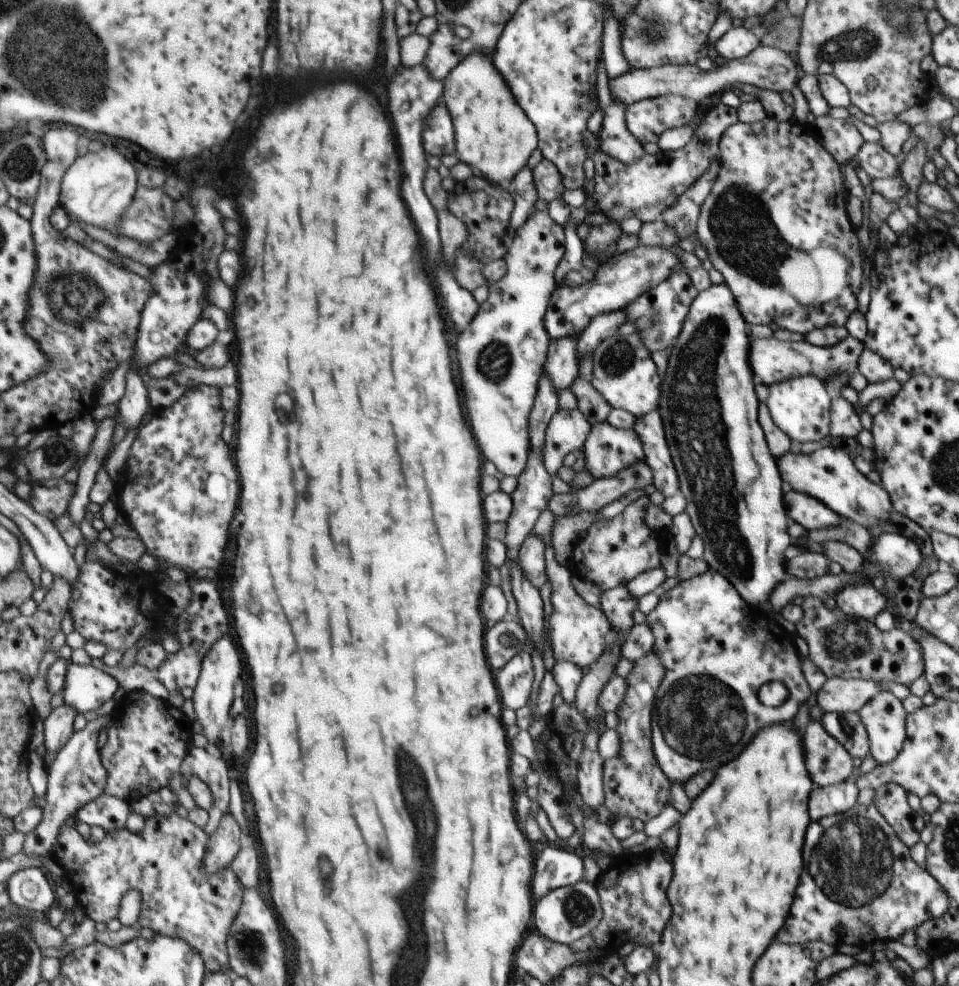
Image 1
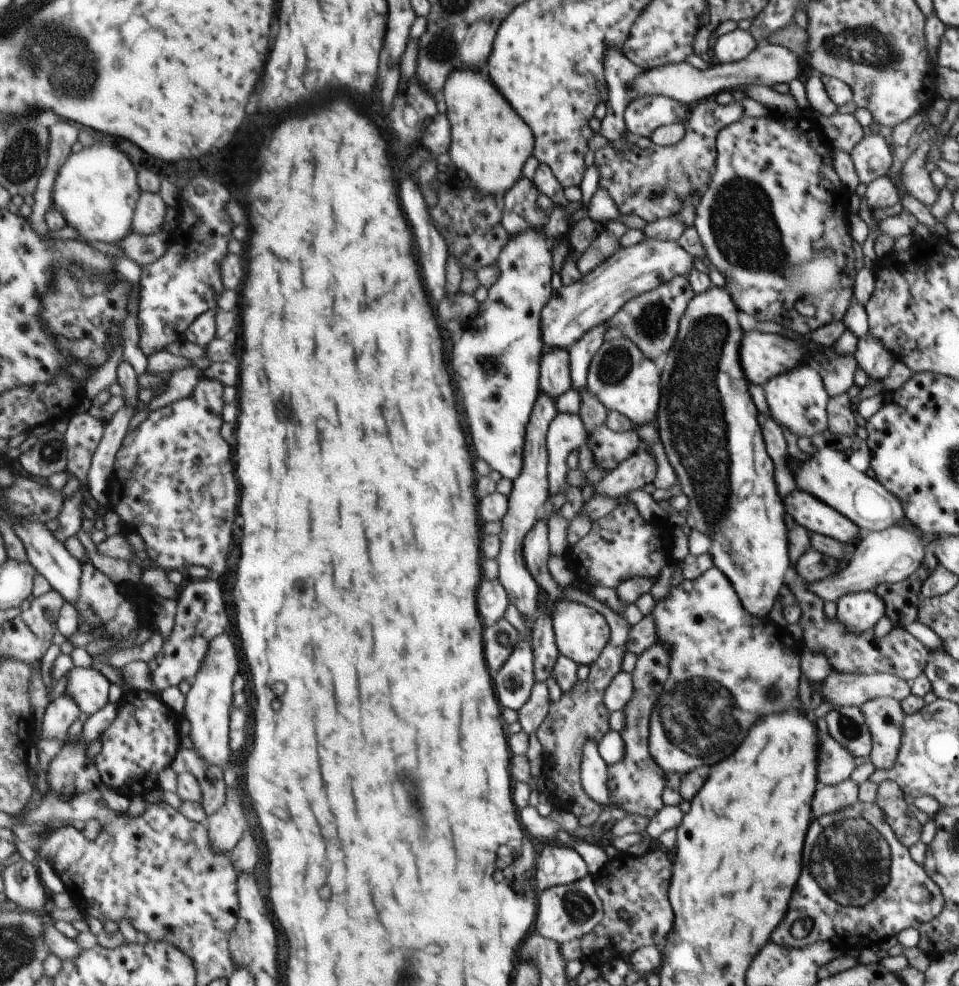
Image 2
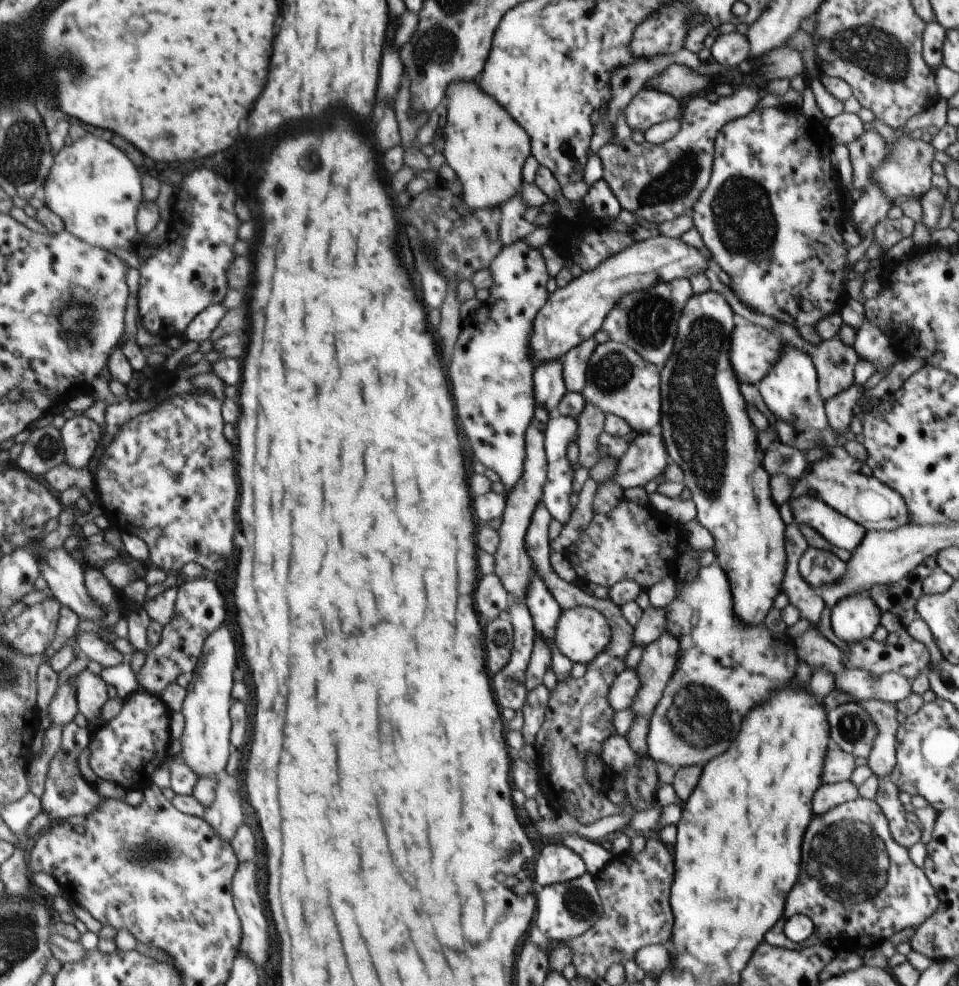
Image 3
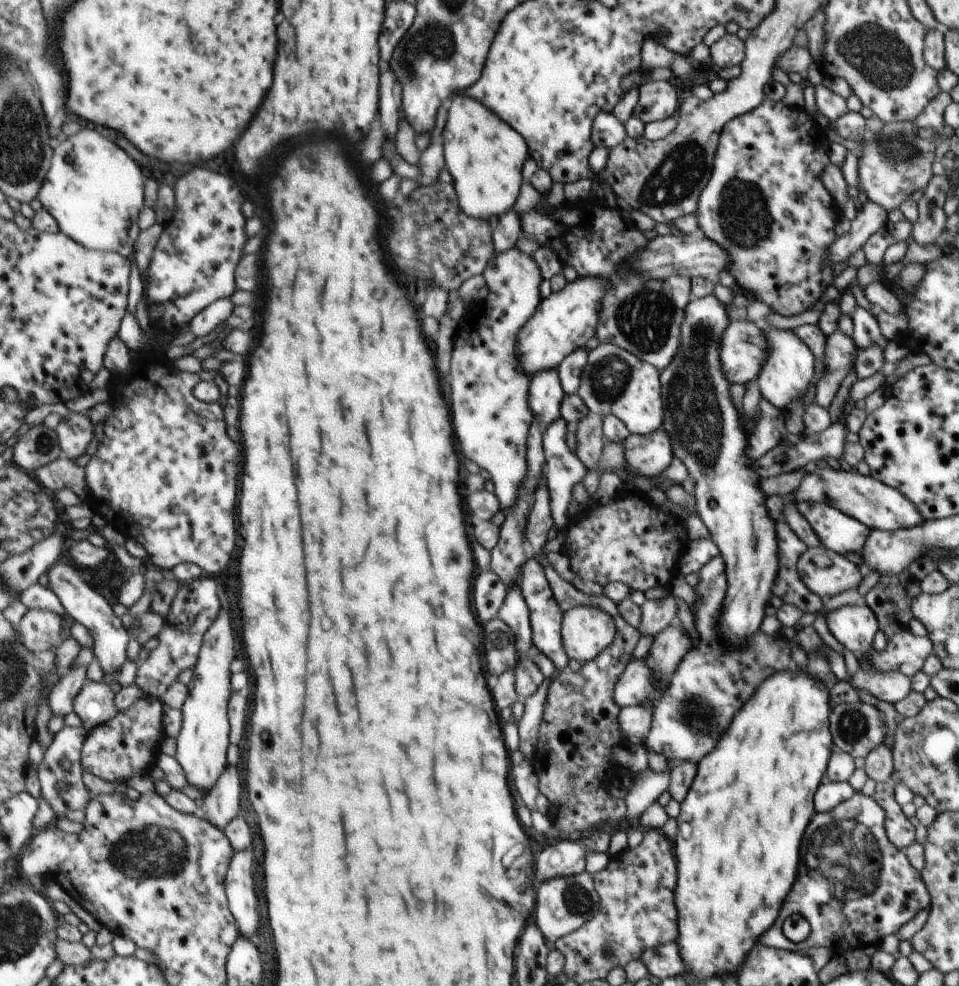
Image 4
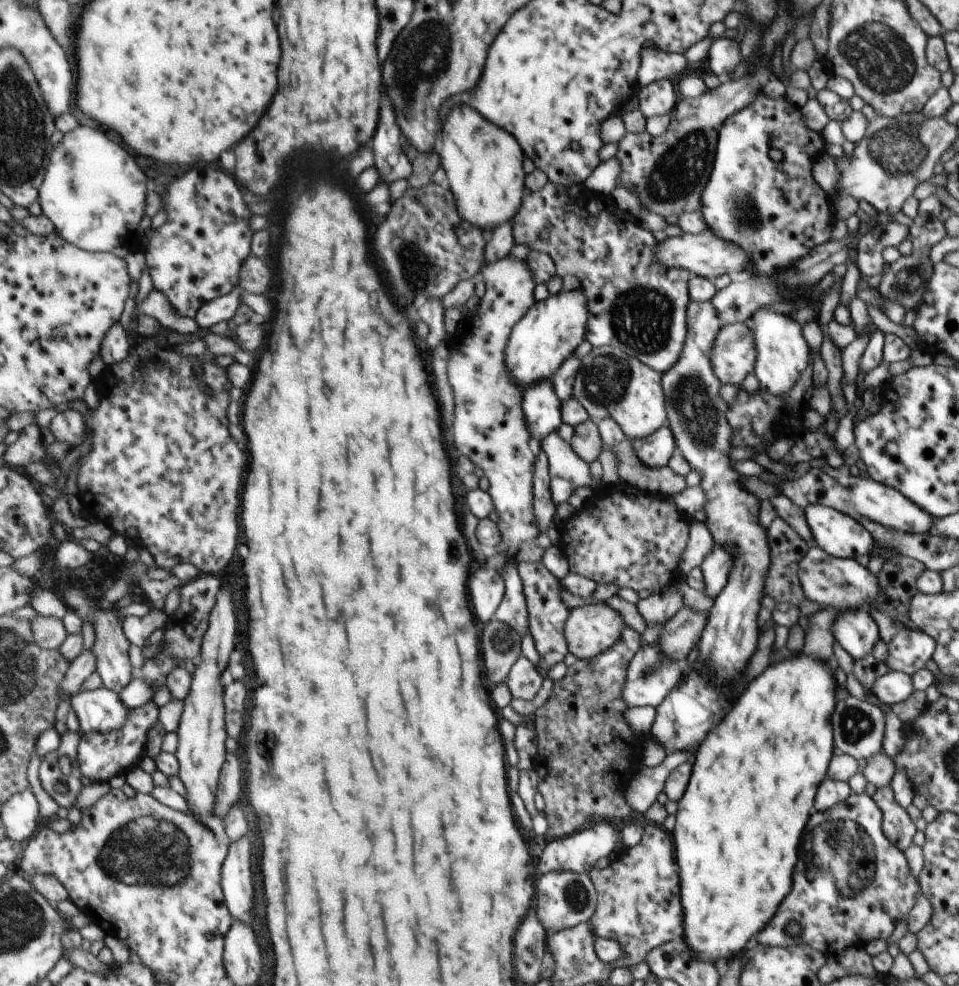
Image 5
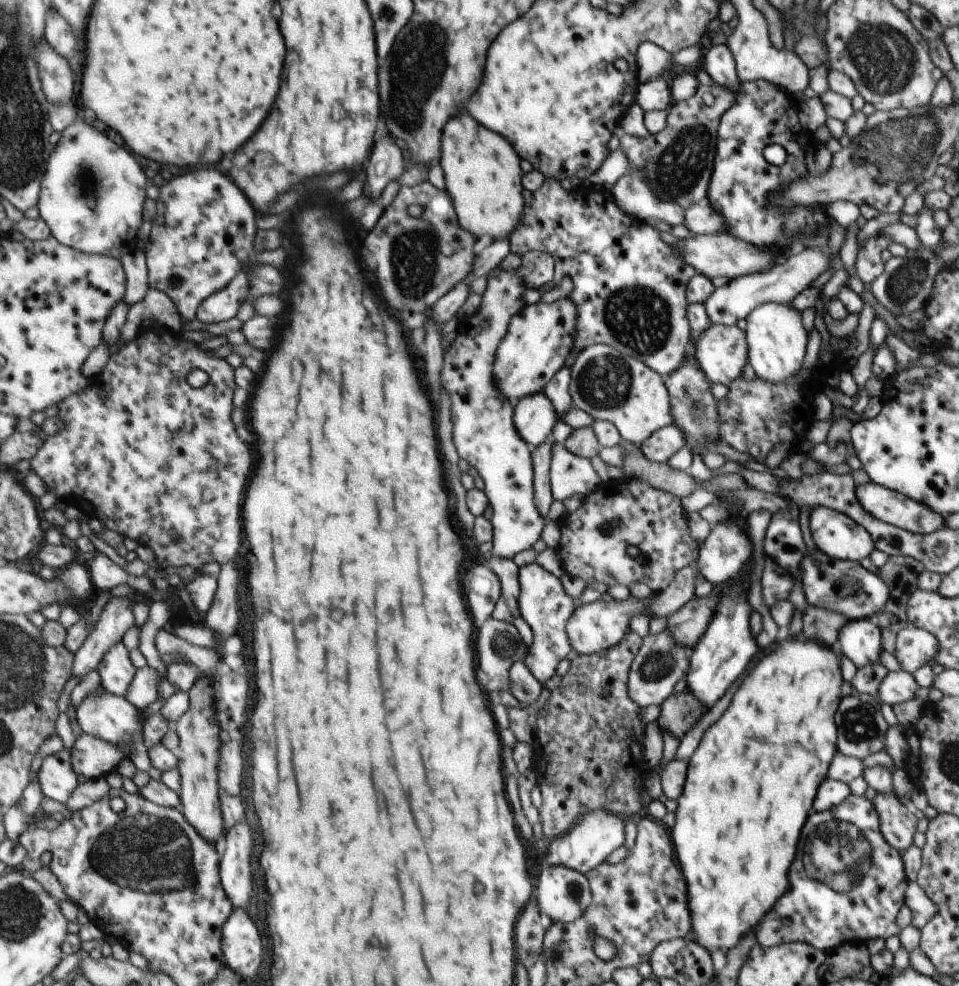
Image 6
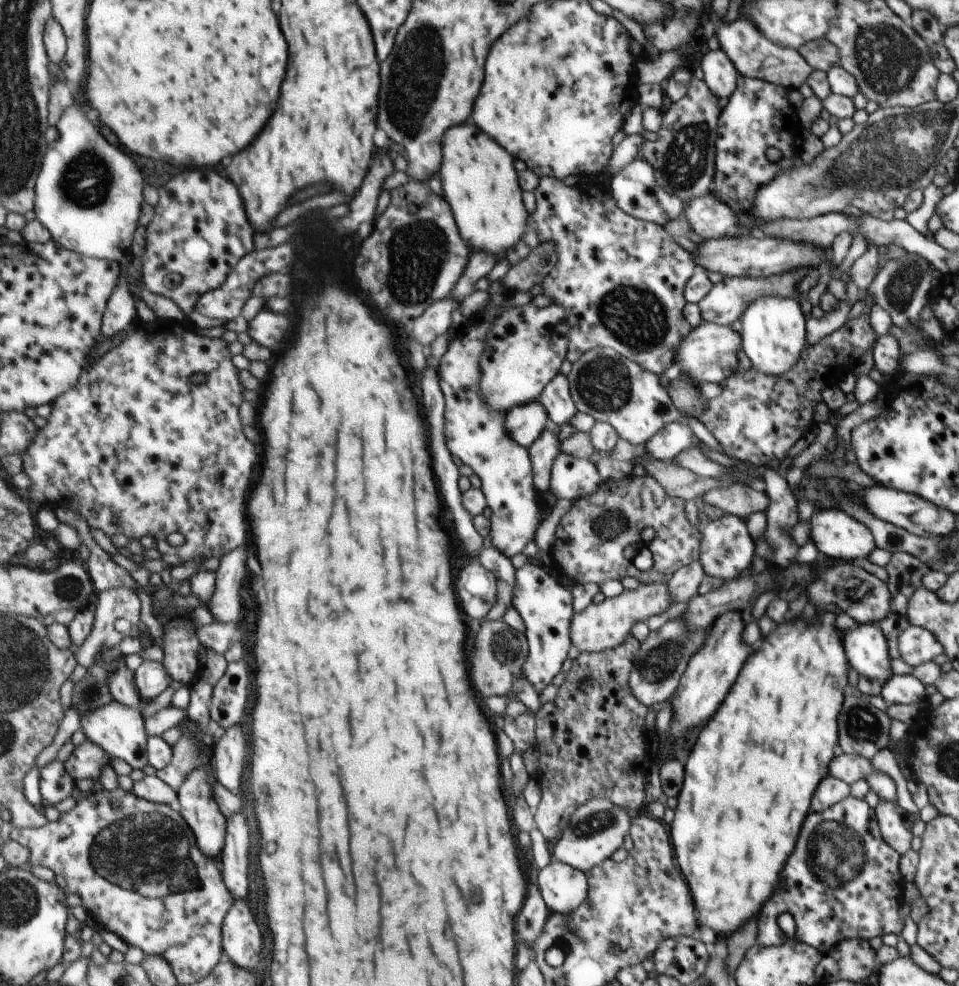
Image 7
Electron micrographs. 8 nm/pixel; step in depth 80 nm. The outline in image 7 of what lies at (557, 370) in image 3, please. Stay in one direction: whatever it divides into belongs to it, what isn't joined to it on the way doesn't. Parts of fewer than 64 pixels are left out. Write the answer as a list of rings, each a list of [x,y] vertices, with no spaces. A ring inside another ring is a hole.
[[[537,400],[520,407],[513,407],[507,414],[506,427],[509,434],[522,447],[531,447],[545,428],[549,428],[544,405]]]

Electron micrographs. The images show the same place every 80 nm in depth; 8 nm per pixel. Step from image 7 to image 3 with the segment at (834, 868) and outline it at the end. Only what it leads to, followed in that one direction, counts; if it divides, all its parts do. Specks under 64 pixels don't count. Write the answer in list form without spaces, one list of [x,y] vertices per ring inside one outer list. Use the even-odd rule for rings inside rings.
[[[858,796],[827,811],[825,816],[811,818],[809,836],[805,836],[805,870],[799,870],[797,882],[785,898],[785,910],[775,926],[765,934],[765,942],[782,949],[797,950],[817,944],[829,947],[835,954],[855,953],[859,948],[879,947],[880,943],[899,930],[919,926],[937,907],[939,897],[936,889],[925,876],[924,869],[913,864],[908,849],[893,840],[879,805],[874,800]],[[793,914],[805,914],[813,924],[811,934],[798,943],[783,936],[783,924]]]

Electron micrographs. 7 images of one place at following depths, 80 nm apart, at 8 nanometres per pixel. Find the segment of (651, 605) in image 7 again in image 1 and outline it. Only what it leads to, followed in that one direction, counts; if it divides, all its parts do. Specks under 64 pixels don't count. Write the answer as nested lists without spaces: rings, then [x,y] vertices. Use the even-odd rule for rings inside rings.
[[[545,508],[539,516],[537,516],[537,524],[535,526],[535,534],[544,544],[544,563],[545,574],[551,585],[550,603],[551,612],[546,620],[546,628],[548,629],[548,639],[555,661],[565,661],[581,668],[591,668],[597,658],[605,652],[608,644],[612,642],[614,632],[608,617],[603,616],[604,611],[593,606],[589,606],[587,602],[583,602],[575,590],[571,588],[569,577],[571,570],[568,566],[557,564],[552,549],[551,529],[553,528],[554,516]]]

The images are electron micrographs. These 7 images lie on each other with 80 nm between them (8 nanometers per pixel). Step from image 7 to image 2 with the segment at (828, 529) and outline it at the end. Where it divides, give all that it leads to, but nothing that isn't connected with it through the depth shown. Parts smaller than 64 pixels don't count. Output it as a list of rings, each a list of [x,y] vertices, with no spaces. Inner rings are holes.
[[[801,489],[788,492],[784,505],[794,522],[809,533],[831,537],[842,543],[857,543],[863,534],[854,521]]]

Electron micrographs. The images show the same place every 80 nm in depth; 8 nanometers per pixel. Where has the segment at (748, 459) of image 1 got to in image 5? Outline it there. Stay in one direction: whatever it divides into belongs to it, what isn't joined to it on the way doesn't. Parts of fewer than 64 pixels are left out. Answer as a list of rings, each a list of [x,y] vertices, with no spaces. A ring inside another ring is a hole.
[[[690,300],[686,306],[686,333],[679,358],[661,374],[661,386],[666,398],[667,428],[672,432],[676,449],[686,461],[687,468],[699,472],[699,486],[705,493],[706,501],[702,504],[705,519],[703,523],[708,528],[715,545],[722,546],[732,558],[732,565],[728,572],[725,586],[714,598],[713,604],[707,612],[706,623],[700,634],[699,661],[706,671],[710,672],[712,682],[719,684],[733,678],[735,672],[743,670],[749,656],[755,652],[757,642],[757,610],[759,600],[763,596],[764,582],[767,579],[768,568],[771,567],[771,547],[768,544],[767,529],[763,528],[759,518],[759,498],[741,486],[740,474],[732,467],[728,452],[732,446],[732,426],[727,420],[727,406],[717,394],[721,388],[719,379],[712,371],[709,362],[710,348],[716,338],[716,332],[721,324],[717,316],[717,309],[711,301]]]

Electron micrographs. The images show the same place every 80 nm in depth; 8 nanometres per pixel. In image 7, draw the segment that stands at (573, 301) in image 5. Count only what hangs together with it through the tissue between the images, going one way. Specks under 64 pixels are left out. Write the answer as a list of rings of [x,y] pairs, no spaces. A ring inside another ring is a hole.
[[[550,303],[548,306],[537,308],[535,304],[513,307],[496,322],[487,350],[481,359],[482,379],[480,395],[493,408],[509,412],[513,407],[537,402],[543,394],[544,387],[559,374],[561,362],[567,358],[568,352],[568,313],[563,307]]]

